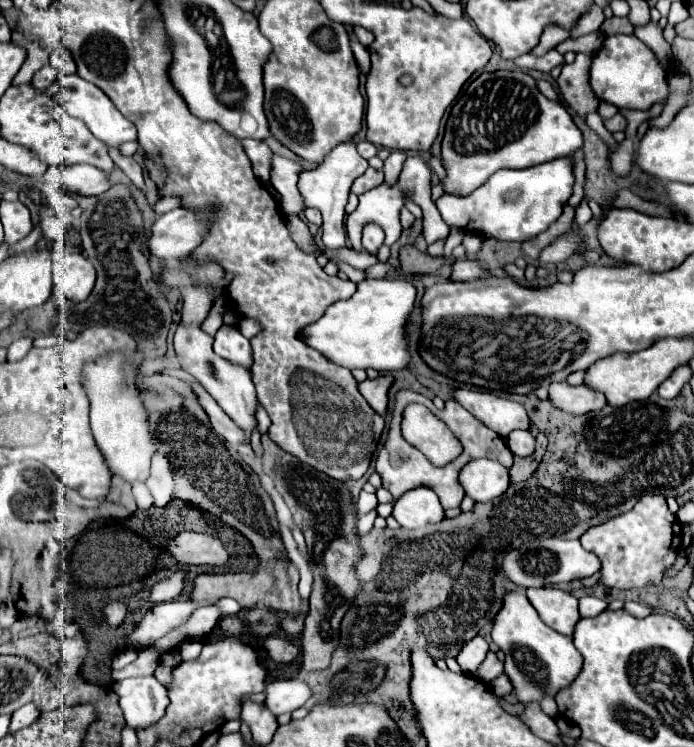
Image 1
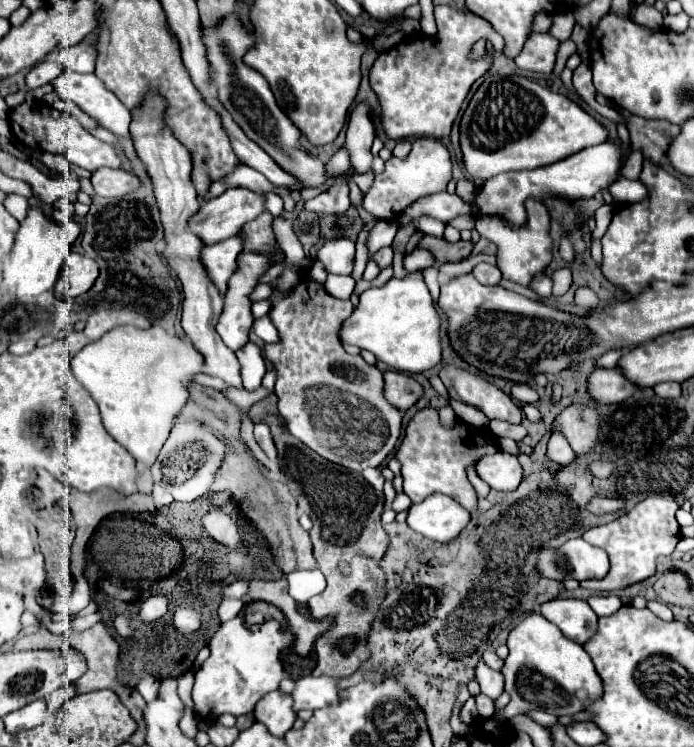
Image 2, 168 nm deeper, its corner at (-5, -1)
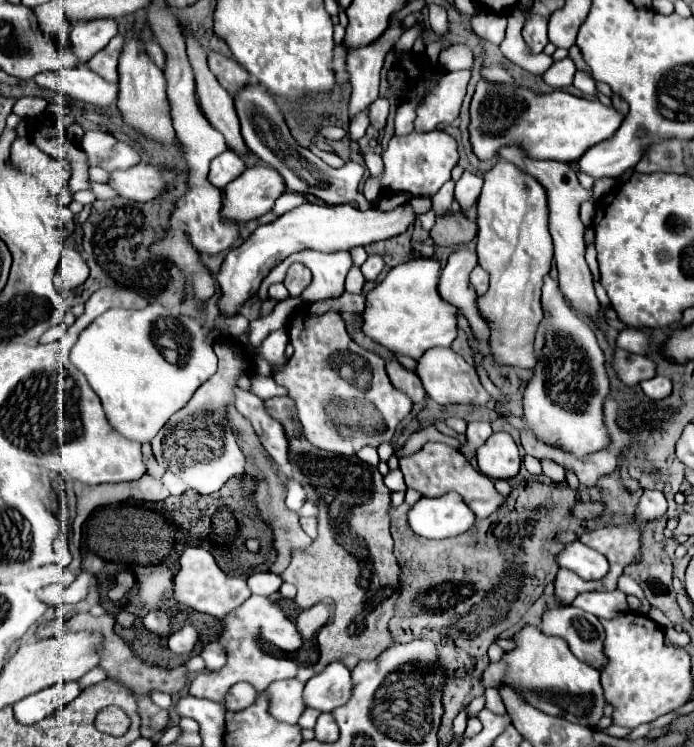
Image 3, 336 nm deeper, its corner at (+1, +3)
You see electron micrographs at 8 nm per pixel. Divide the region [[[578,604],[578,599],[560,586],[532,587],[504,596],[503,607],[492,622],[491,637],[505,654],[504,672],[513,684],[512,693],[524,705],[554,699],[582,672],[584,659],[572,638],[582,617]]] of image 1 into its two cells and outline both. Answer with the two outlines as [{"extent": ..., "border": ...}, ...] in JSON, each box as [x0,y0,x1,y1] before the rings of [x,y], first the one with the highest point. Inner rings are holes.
[{"extent":[524,586,582,636],"border":[[[560,586],[532,587],[524,592],[547,626],[564,636],[573,636],[575,626],[582,617],[575,596],[564,592]]]},{"extent":[491,591,583,705],"border":[[[524,591],[508,592],[503,607],[492,622],[491,637],[504,652],[504,672],[513,684],[512,693],[524,705],[554,699],[582,672],[583,656],[574,646],[572,636],[564,636],[545,624]]]}]

